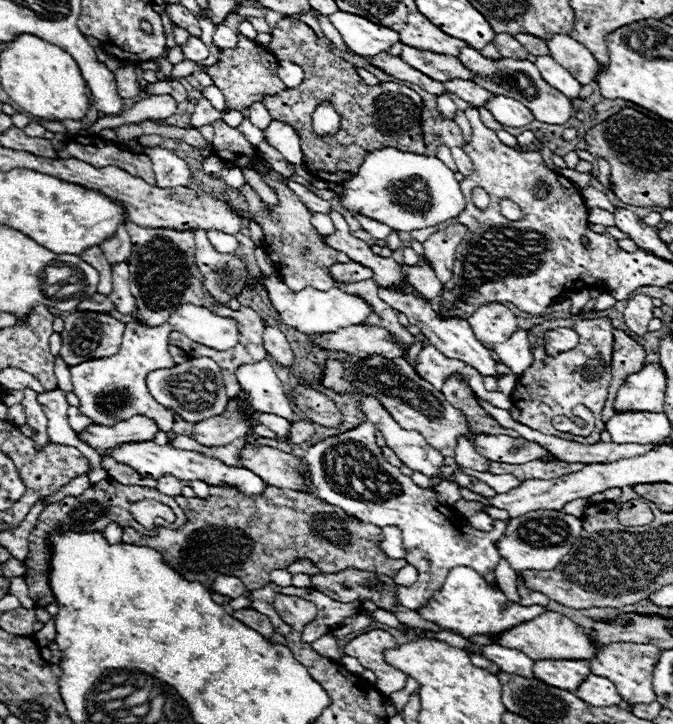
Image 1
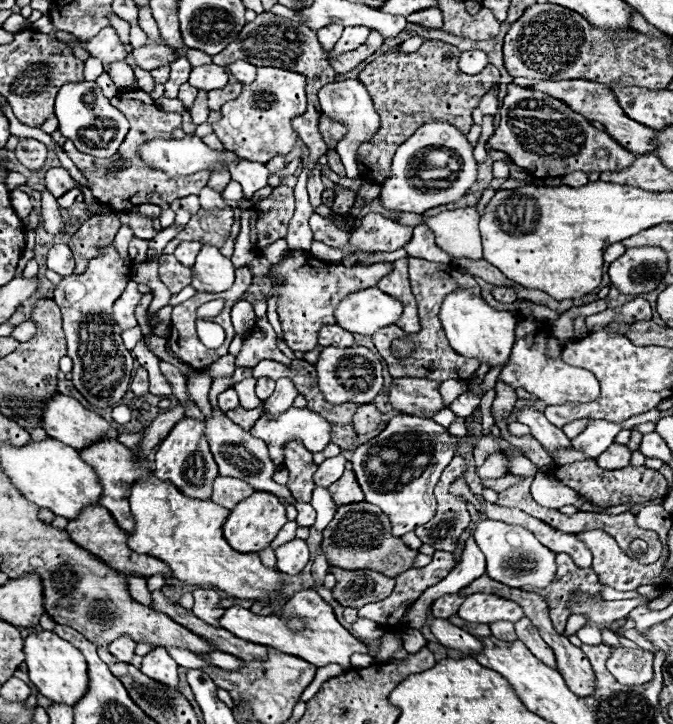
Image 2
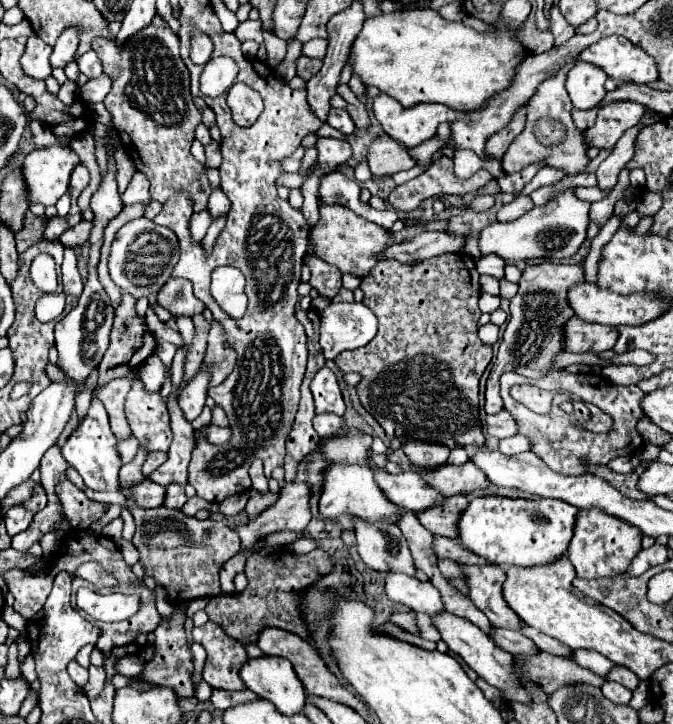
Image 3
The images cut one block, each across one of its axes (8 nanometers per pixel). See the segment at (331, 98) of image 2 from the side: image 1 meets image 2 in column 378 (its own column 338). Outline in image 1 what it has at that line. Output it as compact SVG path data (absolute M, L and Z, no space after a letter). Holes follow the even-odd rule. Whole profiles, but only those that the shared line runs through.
M322 104L316 108L314 116L312 116L312 124L316 128L316 132L324 132L324 134L332 134L336 132L336 128L340 126L340 116L334 112L334 108Z

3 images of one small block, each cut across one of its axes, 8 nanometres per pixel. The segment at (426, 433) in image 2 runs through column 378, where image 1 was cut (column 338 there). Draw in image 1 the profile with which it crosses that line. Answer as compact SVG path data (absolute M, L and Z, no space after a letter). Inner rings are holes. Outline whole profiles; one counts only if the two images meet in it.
M360 422L352 430L312 444L306 450L308 454L300 458L308 468L308 494L342 508L348 516L366 524L374 524L378 528L398 526L402 530L406 560L418 570L418 580L412 586L396 588L398 604L408 610L416 610L420 604L428 602L454 566L468 566L480 572L488 584L496 584L494 568L498 566L500 554L494 542L504 534L508 522L496 520L496 528L492 532L474 530L454 508L438 502L432 488L416 486L410 476L404 476L398 468L388 464L376 444L374 432L376 430L370 422Z

